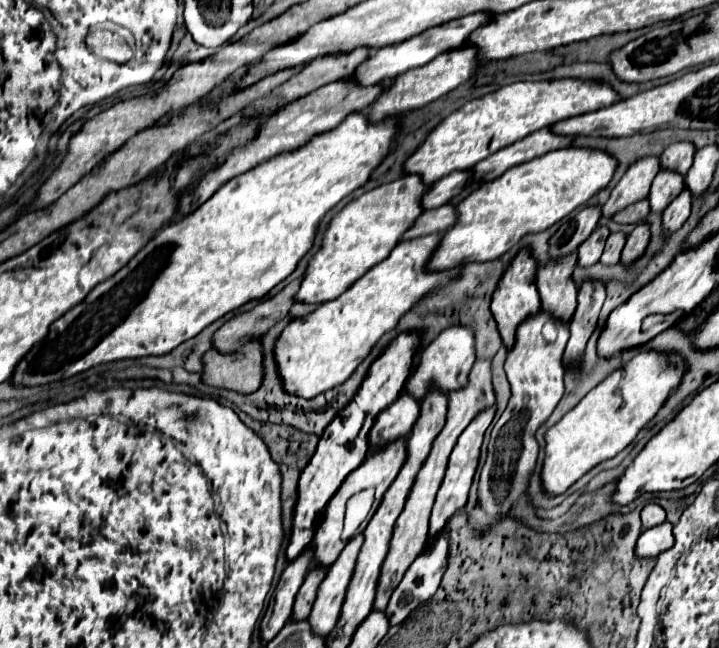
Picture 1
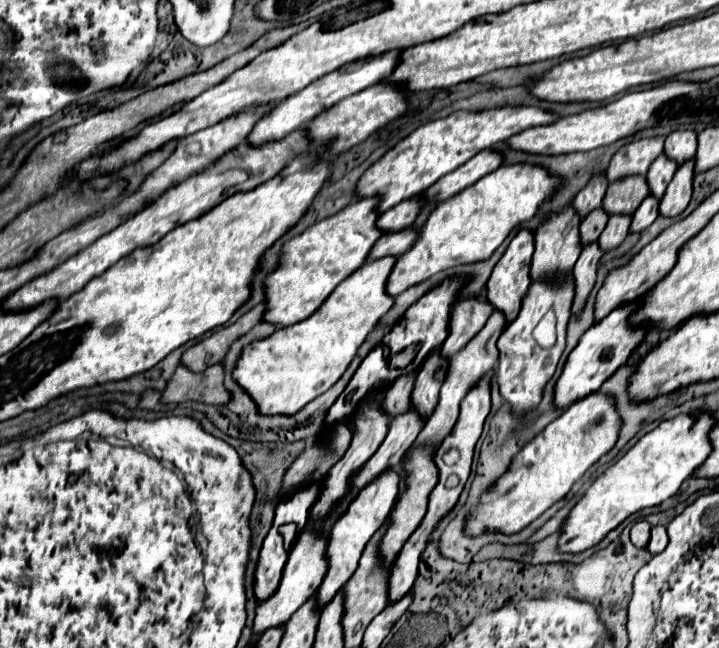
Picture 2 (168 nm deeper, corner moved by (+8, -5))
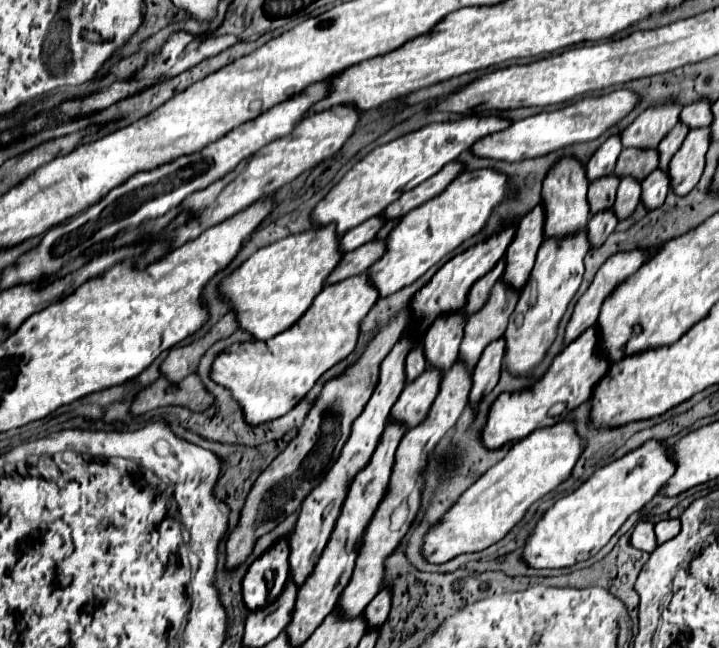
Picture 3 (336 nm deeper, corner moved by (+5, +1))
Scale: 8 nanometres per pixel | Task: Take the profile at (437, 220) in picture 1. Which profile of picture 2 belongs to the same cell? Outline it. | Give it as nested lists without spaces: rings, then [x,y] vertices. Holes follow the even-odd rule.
[[[402,229],[402,231],[396,231],[396,233],[386,233],[382,235],[374,245],[372,245],[372,251],[370,251],[370,261],[376,261],[380,257],[398,257],[402,255],[404,251],[408,251],[412,247],[412,243],[416,241],[418,233],[414,229]]]

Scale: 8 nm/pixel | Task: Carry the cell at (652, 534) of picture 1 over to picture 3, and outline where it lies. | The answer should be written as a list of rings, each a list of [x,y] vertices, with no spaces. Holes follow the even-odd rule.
[[[665,519],[665,521],[659,521],[655,525],[655,533],[657,533],[657,545],[669,541],[671,537],[675,537],[677,533],[681,531],[681,525],[679,525],[679,519]]]

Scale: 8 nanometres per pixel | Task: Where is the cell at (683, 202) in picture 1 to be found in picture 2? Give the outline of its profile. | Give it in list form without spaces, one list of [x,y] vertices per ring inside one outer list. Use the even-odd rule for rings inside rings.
[[[690,159],[688,163],[682,163],[674,173],[674,179],[670,181],[664,197],[660,199],[660,215],[666,215],[666,217],[680,215],[688,207],[692,197],[692,179],[694,179],[692,163],[694,159]]]

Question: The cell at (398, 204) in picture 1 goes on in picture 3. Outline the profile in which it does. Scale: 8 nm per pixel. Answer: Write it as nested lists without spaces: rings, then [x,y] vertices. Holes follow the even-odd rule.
[[[313,225],[303,233],[259,249],[235,273],[225,277],[221,291],[237,311],[241,329],[249,331],[255,339],[271,339],[297,323],[339,265],[343,257],[339,245],[341,235],[335,231],[335,225]]]

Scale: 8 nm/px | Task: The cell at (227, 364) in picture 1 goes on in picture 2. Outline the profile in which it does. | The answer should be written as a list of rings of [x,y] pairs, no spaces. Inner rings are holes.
[[[222,365],[208,367],[204,373],[192,373],[186,367],[178,367],[160,397],[162,403],[198,401],[208,405],[224,405],[230,401],[230,393],[222,385]]]

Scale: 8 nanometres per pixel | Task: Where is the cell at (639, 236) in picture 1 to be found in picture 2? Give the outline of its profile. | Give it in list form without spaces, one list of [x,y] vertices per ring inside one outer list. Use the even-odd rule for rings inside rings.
[[[648,195],[640,203],[640,207],[634,211],[634,219],[632,219],[630,231],[644,231],[648,225],[652,225],[654,219],[658,217],[658,205],[660,205],[660,201],[654,195]]]

